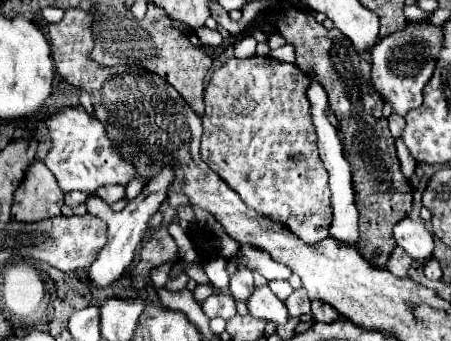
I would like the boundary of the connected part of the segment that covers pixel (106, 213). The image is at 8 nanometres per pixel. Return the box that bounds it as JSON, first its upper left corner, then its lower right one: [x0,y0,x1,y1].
[86,167,174,289]

